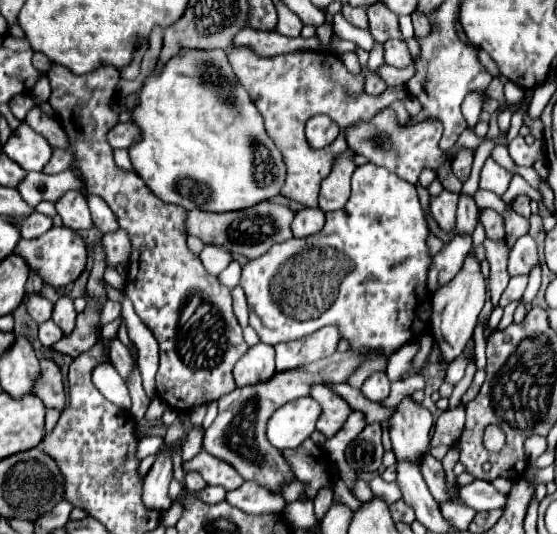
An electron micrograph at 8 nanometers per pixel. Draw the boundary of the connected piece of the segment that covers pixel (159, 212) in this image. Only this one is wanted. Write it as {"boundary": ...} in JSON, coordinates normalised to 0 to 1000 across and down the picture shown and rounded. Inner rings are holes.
{"boundary":[[[93,118],[86,129],[93,178],[90,200],[122,253],[122,279],[93,279],[93,298],[75,324],[93,328],[118,316],[140,320],[158,361],[180,365],[205,395],[219,429],[230,433],[237,474],[226,511],[226,549],[241,567],[248,594],[266,609],[287,646],[287,691],[280,702],[284,743],[316,770],[338,770],[370,751],[388,751],[417,732],[417,687],[445,657],[434,635],[434,612],[417,586],[413,545],[381,515],[370,511],[355,478],[334,463],[334,391],[309,380],[291,380],[266,350],[205,305],[205,283],[194,272],[194,245],[212,230],[212,212],[197,200],[208,182],[215,137],[205,125],[180,125],[154,140],[133,140],[115,122]],[[348,556],[363,556],[359,586],[327,594]]]}

